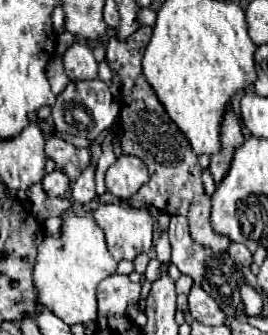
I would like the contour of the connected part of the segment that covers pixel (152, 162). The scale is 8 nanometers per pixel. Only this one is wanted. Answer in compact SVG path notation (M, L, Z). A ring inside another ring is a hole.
M143 26L127 42L119 42L115 36L107 42L107 62L117 74L121 76L121 114L119 114L119 142L123 154L137 156L149 168L149 182L129 200L131 206L155 206L159 212L169 216L187 216L191 238L201 244L209 246L213 252L225 252L231 244L227 236L219 236L209 226L209 212L211 212L211 198L205 194L201 172L203 168L197 162L197 154L191 150L191 144L177 128L177 124L167 116L163 104L157 100L153 88L147 84L141 72L141 58L151 40L151 28Z

